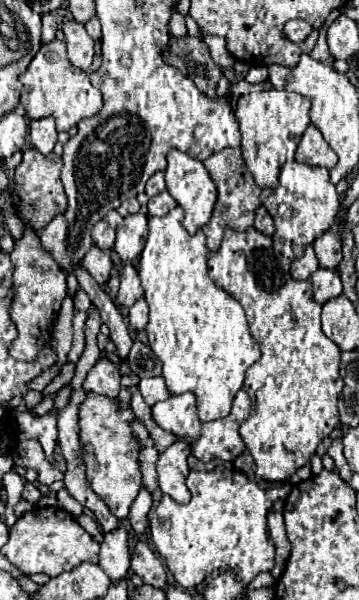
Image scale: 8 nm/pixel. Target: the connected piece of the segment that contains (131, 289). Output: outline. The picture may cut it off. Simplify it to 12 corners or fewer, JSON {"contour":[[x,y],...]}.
{"contour":[[132,263],[120,271],[118,303],[132,307],[144,295]]}

